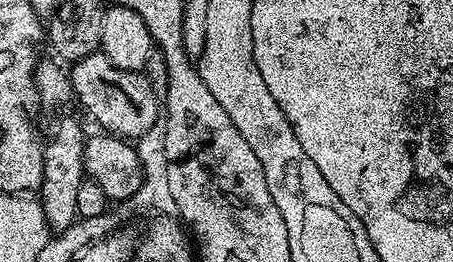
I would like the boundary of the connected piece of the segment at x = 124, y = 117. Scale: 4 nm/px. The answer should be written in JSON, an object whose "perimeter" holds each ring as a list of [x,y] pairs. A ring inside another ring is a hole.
{"perimeter":[[[101,51],[74,62],[69,69],[69,80],[74,100],[83,104],[84,111],[99,124],[96,126],[100,130],[124,139],[136,139],[160,120],[161,97],[147,73],[121,71]]]}

